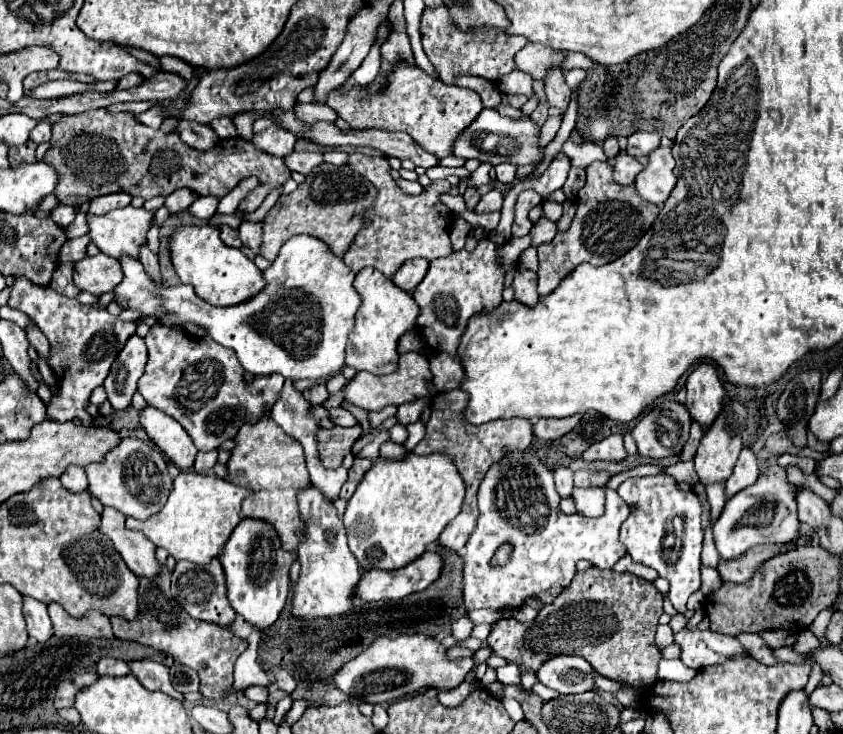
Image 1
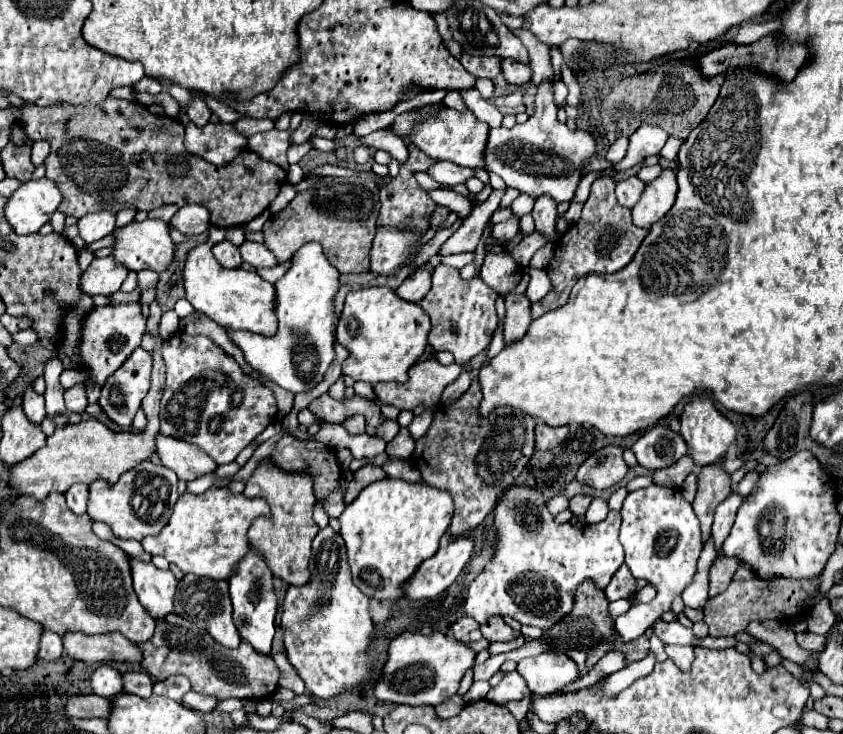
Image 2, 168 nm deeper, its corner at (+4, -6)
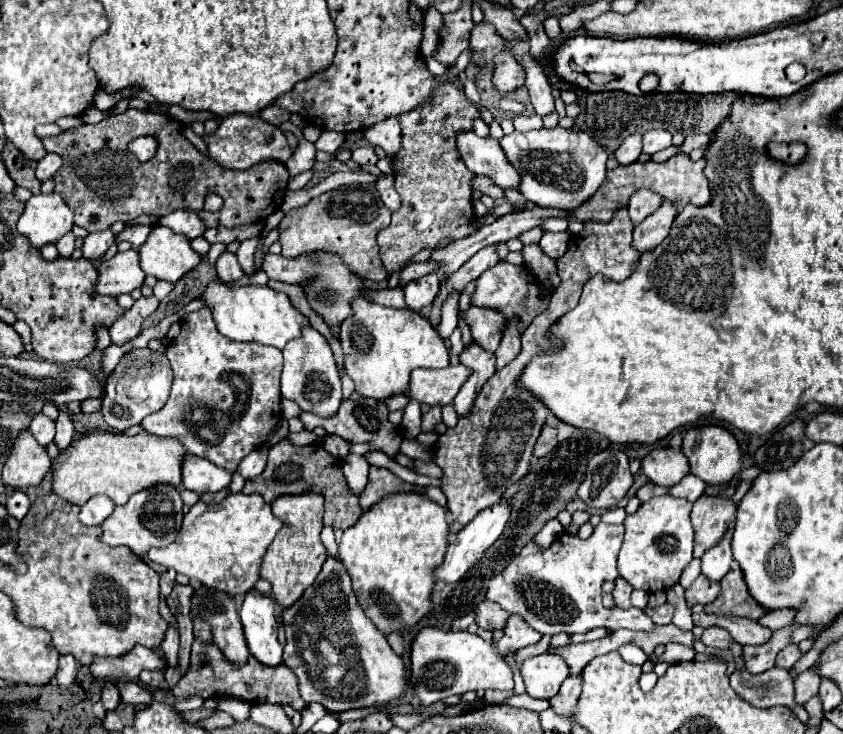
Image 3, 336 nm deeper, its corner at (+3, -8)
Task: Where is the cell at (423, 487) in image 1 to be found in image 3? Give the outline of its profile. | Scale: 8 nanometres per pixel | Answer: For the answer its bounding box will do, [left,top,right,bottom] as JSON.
[339,495,449,635]

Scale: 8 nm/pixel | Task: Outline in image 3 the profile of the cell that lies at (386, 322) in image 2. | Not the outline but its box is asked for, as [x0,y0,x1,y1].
[341,297,449,399]

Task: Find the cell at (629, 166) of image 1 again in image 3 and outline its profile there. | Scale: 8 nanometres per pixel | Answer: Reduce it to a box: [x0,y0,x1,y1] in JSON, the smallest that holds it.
[629,191,661,225]

